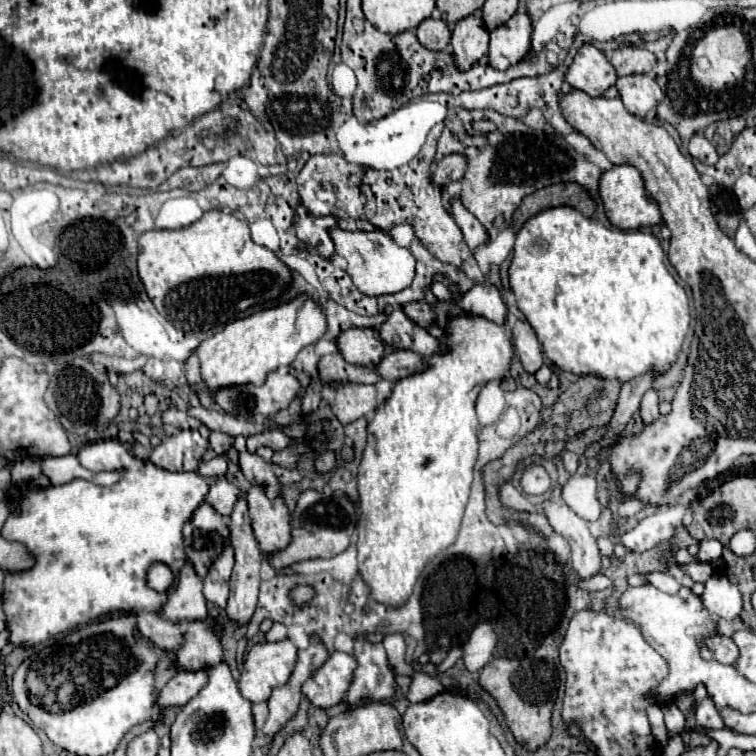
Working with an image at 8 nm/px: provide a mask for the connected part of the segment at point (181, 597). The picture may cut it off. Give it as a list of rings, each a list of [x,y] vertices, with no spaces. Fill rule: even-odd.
[[[187,560],[183,566],[175,590],[169,594],[169,602],[163,606],[163,616],[167,620],[205,620],[207,608],[201,594],[203,582],[195,574],[193,564]]]

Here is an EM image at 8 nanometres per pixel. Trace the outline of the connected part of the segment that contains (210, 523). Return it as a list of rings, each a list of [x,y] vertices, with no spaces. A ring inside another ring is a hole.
[[[203,502],[203,504],[195,510],[191,522],[193,522],[195,528],[219,532],[219,534],[223,534],[225,538],[229,536],[229,528],[223,524],[223,518],[221,518],[219,514],[215,514],[215,510],[211,510],[211,506],[207,506],[207,502]]]

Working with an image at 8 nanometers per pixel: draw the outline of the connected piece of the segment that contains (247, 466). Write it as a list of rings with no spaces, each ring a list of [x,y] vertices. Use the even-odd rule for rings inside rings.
[[[237,436],[233,446],[239,450],[239,466],[245,474],[245,478],[251,484],[263,484],[267,486],[267,494],[279,494],[281,492],[281,484],[277,482],[271,464],[265,462],[259,454],[249,452],[245,446],[245,436]]]

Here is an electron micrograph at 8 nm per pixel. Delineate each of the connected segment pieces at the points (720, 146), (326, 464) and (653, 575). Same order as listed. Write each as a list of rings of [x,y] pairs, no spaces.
[[[727,118],[727,120],[719,120],[713,122],[711,126],[707,126],[703,130],[705,138],[715,146],[717,154],[725,154],[729,152],[733,140],[737,134],[741,134],[741,130],[745,128],[745,120],[743,118]]]
[[[323,452],[323,456],[317,458],[315,468],[317,468],[321,474],[329,472],[331,468],[335,468],[335,456],[333,456],[333,452]]]
[[[663,570],[663,572],[647,572],[647,574],[641,574],[641,576],[645,576],[647,582],[651,582],[655,588],[659,588],[663,592],[669,592],[669,594],[675,594],[675,590],[679,588],[677,580],[667,570]]]

